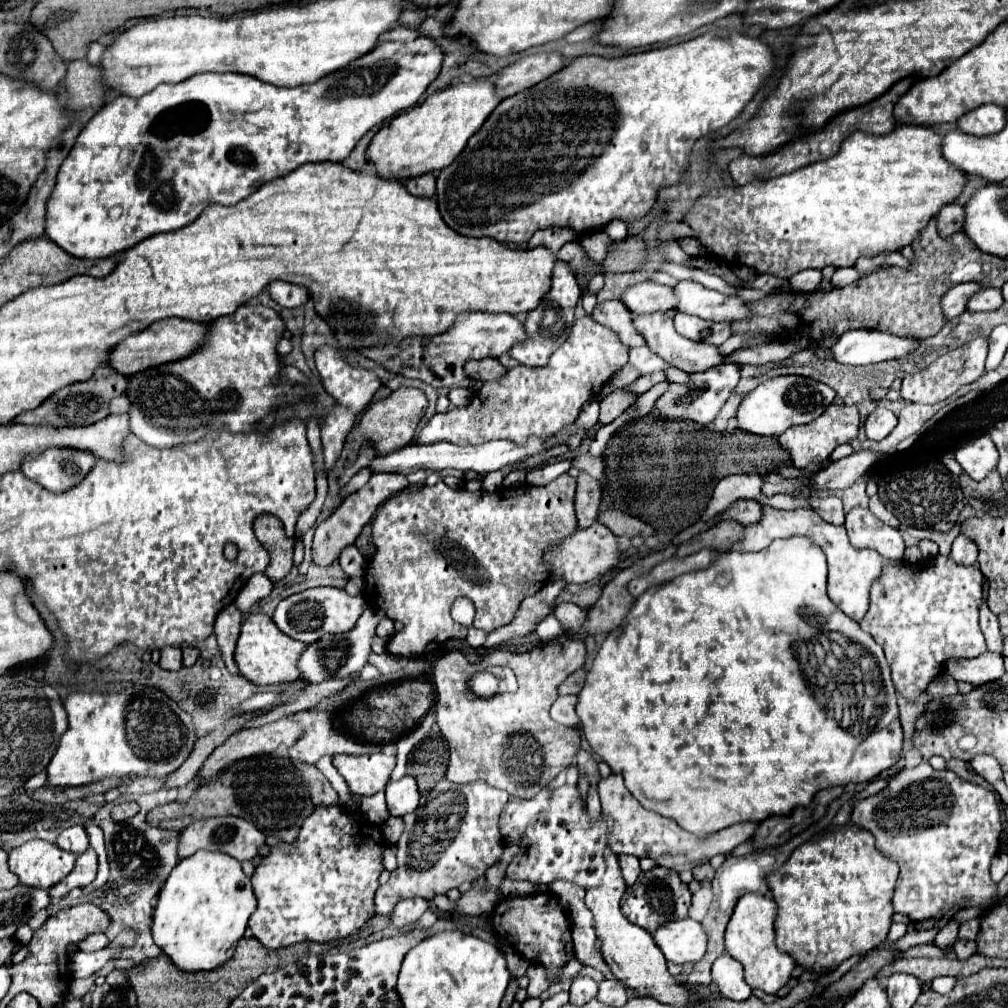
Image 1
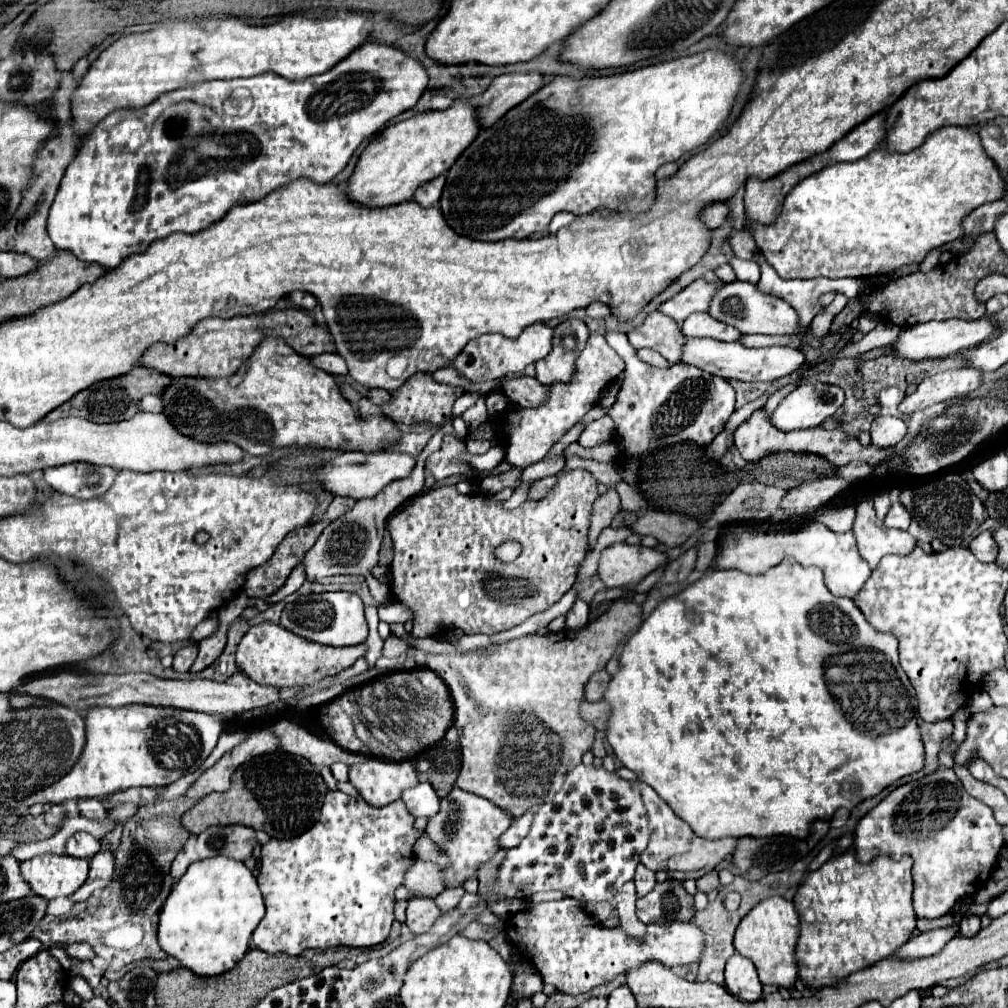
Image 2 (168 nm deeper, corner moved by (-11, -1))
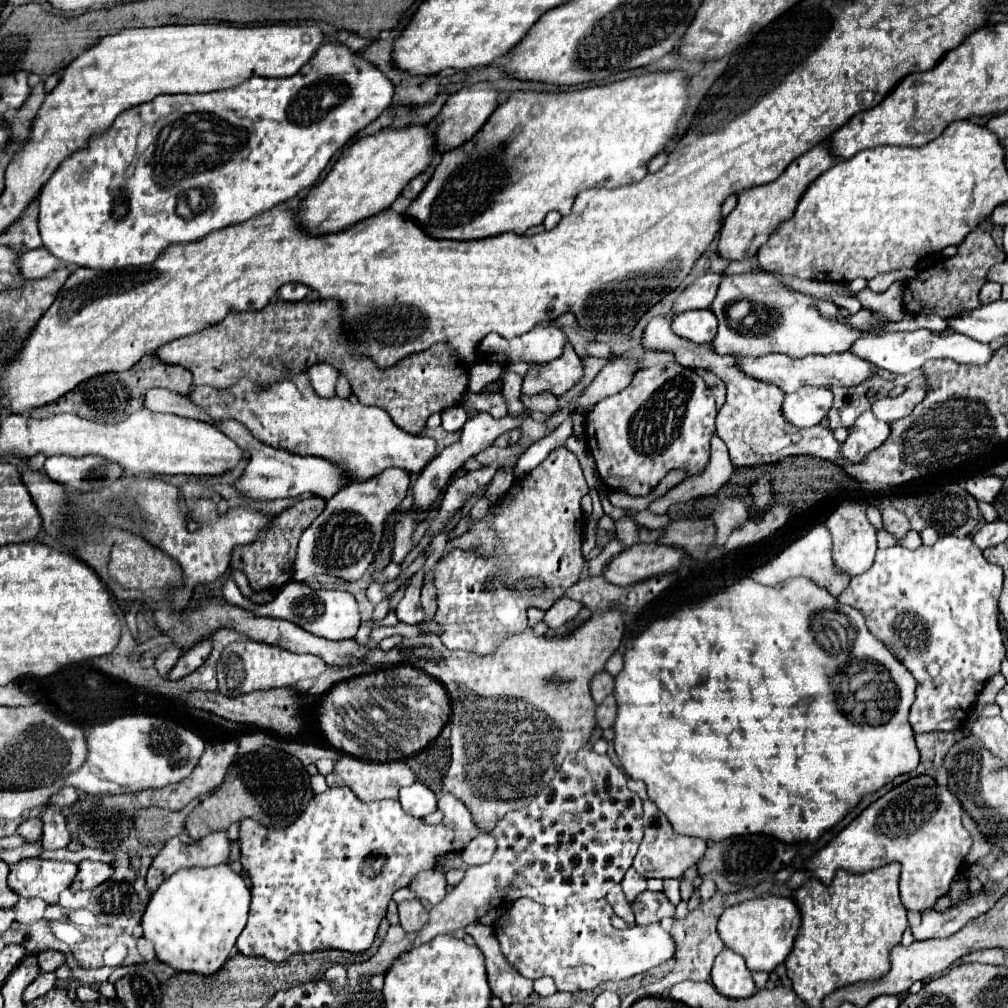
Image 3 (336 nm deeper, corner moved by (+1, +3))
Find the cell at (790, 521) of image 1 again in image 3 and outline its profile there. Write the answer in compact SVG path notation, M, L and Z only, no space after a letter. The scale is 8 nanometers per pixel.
M816 525L804 537L800 537L798 541L794 541L792 545L782 549L776 557L766 561L764 565L754 567L750 571L750 577L762 585L776 585L776 583L786 581L790 577L808 577L814 583L818 583L820 587L828 589L834 597L838 597L846 589L846 585L850 583L850 577L846 577L846 573L838 573L838 569L834 569L830 545L832 545L832 541L830 541L830 531L826 529L826 525Z

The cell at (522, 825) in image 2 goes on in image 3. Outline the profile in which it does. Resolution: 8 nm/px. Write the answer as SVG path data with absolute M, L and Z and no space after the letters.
M480 833L462 851L462 859L466 865L482 865L482 863L490 861L490 857L494 855L494 849L496 849L494 835L492 833Z

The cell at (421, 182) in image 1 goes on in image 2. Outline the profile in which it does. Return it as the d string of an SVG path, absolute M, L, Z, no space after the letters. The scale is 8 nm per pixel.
M440 175L440 177L424 183L422 187L418 187L418 191L414 193L414 201L422 207L432 207L440 201L442 187L444 187L444 175Z

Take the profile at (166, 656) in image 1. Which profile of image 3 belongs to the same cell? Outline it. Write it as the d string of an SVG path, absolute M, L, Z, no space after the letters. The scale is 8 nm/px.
M170 645L164 653L160 653L158 659L156 659L156 669L158 669L158 673L160 673L160 675L168 675L170 669L176 665L180 653L182 653L182 649L178 649L178 645Z

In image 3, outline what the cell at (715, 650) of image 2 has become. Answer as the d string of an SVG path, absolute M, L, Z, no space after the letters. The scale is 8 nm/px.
M742 577L714 593L684 603L666 617L654 619L638 637L634 637L632 647L624 653L624 669L614 677L618 715L612 725L612 743L624 771L632 779L646 783L648 797L668 817L676 833L702 837L706 841L722 841L750 833L766 833L784 843L806 839L816 841L826 829L832 829L864 793L878 791L894 777L918 767L918 749L908 723L914 689L916 683L912 673L868 631L862 613L850 605L842 605L820 585L814 585L806 577L794 577L782 585L766 587L750 577Z

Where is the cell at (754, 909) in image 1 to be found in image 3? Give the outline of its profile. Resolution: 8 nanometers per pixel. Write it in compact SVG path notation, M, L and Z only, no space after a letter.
M756 897L732 907L726 907L718 921L718 935L728 949L742 955L752 973L772 973L790 955L794 937L800 929L800 911L788 897Z

